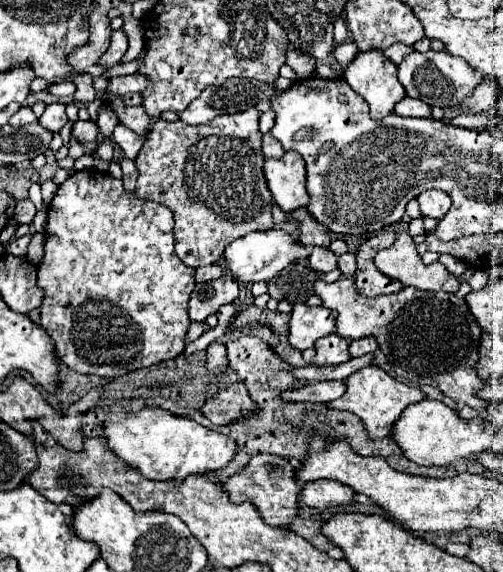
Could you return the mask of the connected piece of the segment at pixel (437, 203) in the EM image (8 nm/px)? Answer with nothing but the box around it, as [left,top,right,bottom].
[418,189,452,219]

